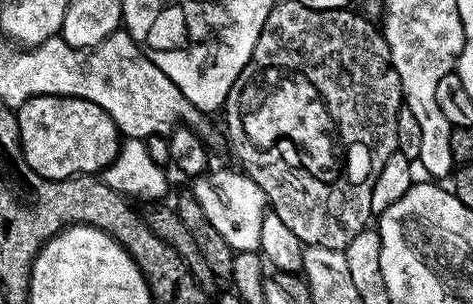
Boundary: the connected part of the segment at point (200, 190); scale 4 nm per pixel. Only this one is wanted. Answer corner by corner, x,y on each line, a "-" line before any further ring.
214,169
193,178
192,196
200,203
200,211
235,253
252,253
260,243
260,227
268,212
268,202
258,184
241,171

